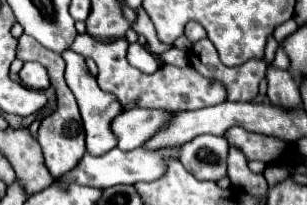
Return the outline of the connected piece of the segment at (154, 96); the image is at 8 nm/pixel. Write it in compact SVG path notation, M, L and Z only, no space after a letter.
M77 34L71 50L83 56L91 56L99 68L97 84L103 92L111 92L119 100L125 110L129 108L159 108L165 112L179 112L179 110L197 110L205 106L213 106L225 100L225 88L215 82L199 76L191 66L189 68L175 68L175 66L161 66L153 74L143 74L133 68L125 54L127 54L127 38L119 38L113 42L97 42L89 34Z

